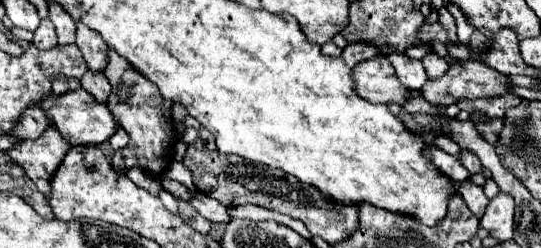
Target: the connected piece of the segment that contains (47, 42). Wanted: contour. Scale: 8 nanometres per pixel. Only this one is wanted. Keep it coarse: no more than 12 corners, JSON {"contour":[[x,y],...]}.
{"contour":[[50,19],[40,21],[32,43],[38,49],[52,49],[56,31]]}

